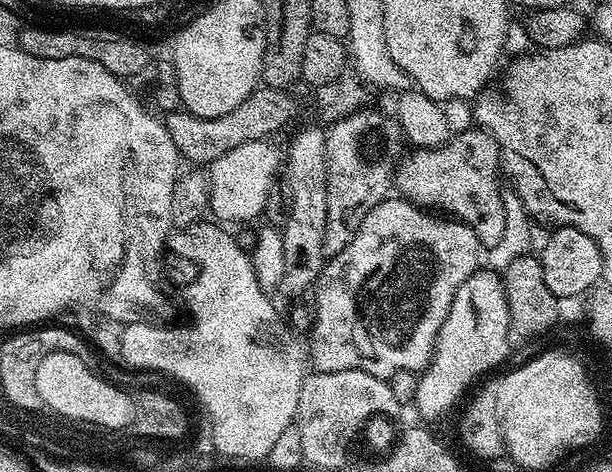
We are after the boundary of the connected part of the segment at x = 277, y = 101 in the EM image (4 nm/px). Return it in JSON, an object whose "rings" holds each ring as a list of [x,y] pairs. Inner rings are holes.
{"rings":[[[261,85],[240,106],[219,117],[193,116],[186,111],[166,114],[165,124],[176,143],[177,151],[193,165],[210,165],[221,155],[243,143],[266,140],[271,133],[283,128],[299,111],[296,99],[288,90]]]}

